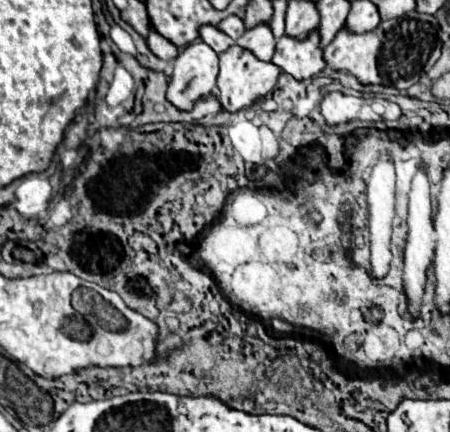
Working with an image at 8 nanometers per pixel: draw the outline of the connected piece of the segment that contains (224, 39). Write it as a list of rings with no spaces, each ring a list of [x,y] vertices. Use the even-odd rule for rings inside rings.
[[[205,25],[201,27],[201,39],[215,51],[215,53],[223,53],[227,51],[227,47],[235,45],[235,41],[227,35],[223,35],[217,27],[211,27],[211,25]]]

